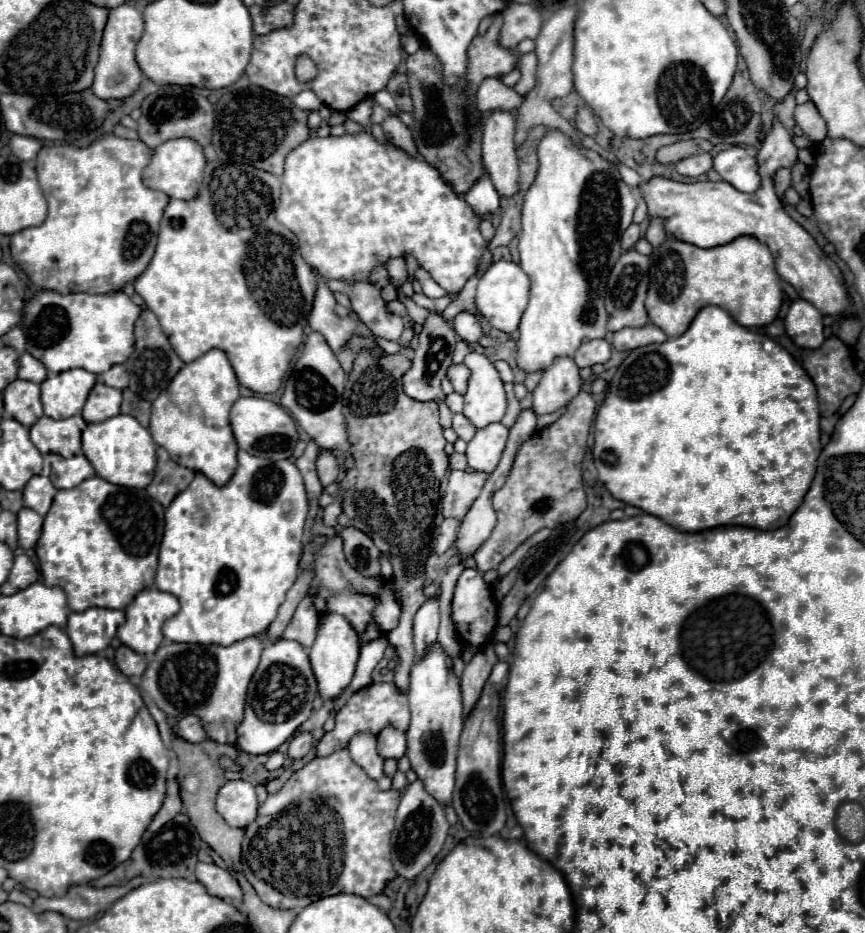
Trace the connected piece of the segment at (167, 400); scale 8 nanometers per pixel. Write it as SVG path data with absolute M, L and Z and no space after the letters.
M211 349L193 363L181 367L181 373L177 373L177 377L173 377L169 387L161 391L161 395L153 401L149 431L155 443L169 451L173 461L177 461L187 469L203 473L213 485L223 487L237 469L237 441L233 437L229 423L229 409L237 399L239 399L239 381L227 355L221 349Z

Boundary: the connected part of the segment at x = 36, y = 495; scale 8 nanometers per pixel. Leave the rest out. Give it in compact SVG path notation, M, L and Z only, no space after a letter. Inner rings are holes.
M33 475L29 479L29 483L23 487L25 507L37 511L39 515L45 515L49 511L49 507L51 507L51 501L53 501L55 493L57 493L57 489L49 481L49 477Z

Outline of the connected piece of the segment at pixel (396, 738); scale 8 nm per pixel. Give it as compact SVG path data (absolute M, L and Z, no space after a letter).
M387 725L379 735L377 735L377 749L379 749L379 755L383 759L387 757L395 757L399 759L403 753L405 753L405 733L401 733L399 729L393 729L391 725Z

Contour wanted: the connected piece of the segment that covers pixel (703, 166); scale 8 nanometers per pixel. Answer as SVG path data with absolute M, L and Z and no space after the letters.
M695 153L693 157L685 157L675 163L677 173L687 175L687 177L699 177L699 175L707 173L711 167L713 167L713 161L711 161L709 153Z

